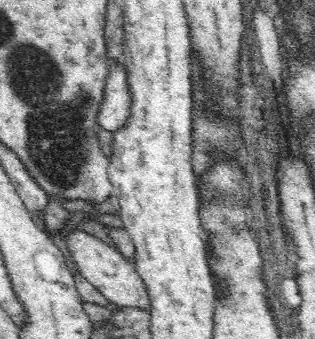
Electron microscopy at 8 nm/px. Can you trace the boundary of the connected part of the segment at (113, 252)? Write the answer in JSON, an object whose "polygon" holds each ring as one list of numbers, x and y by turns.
{"polygon":[[74,229,65,238,67,246,78,272,93,284,110,302,118,304,120,307,140,307,151,306,144,281,137,273,135,265,129,259,120,254,120,251,108,245,88,232]]}

